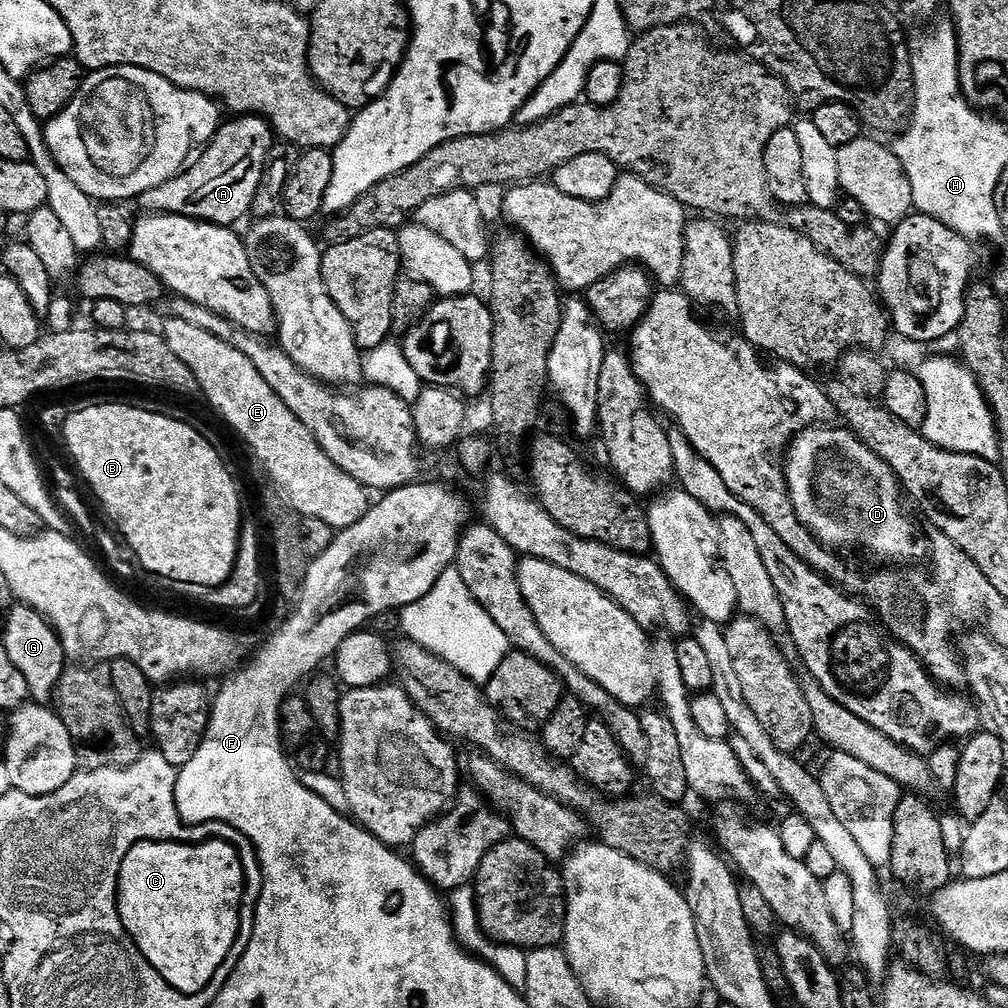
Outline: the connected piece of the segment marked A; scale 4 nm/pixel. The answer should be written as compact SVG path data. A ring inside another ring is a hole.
M237 115L229 120L229 124L228 121L221 123L216 135L199 153L201 156L197 155L179 176L139 196L138 204L144 207L145 213L185 216L191 220L205 220L207 224L236 226L251 210L264 180L268 155L272 152L273 128L263 115Z

